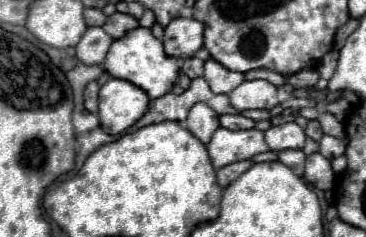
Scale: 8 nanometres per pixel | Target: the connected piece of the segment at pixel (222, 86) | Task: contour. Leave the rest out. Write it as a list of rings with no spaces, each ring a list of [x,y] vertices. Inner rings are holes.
[[[208,58],[204,62],[204,80],[210,84],[210,90],[216,94],[228,94],[232,92],[238,84],[244,82],[244,74],[232,72],[224,68],[220,62],[214,58]]]

